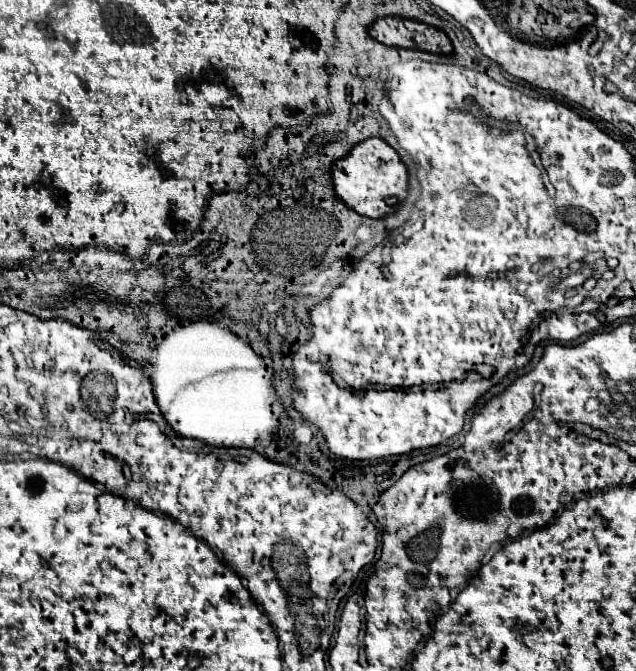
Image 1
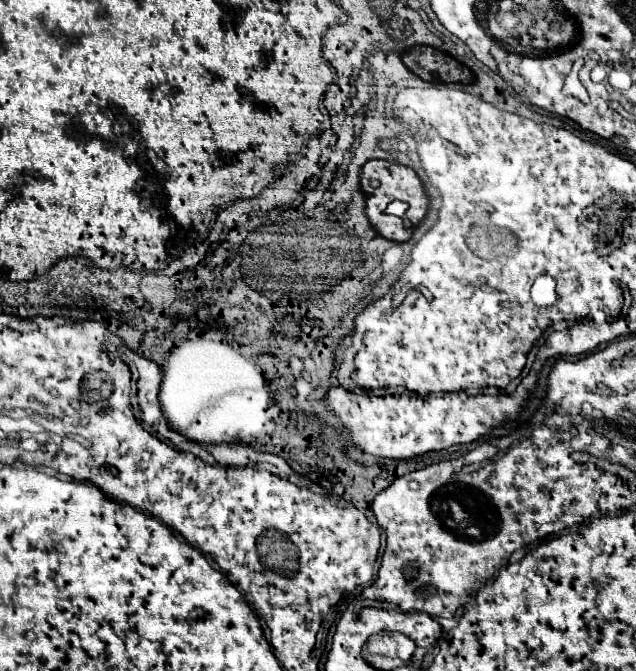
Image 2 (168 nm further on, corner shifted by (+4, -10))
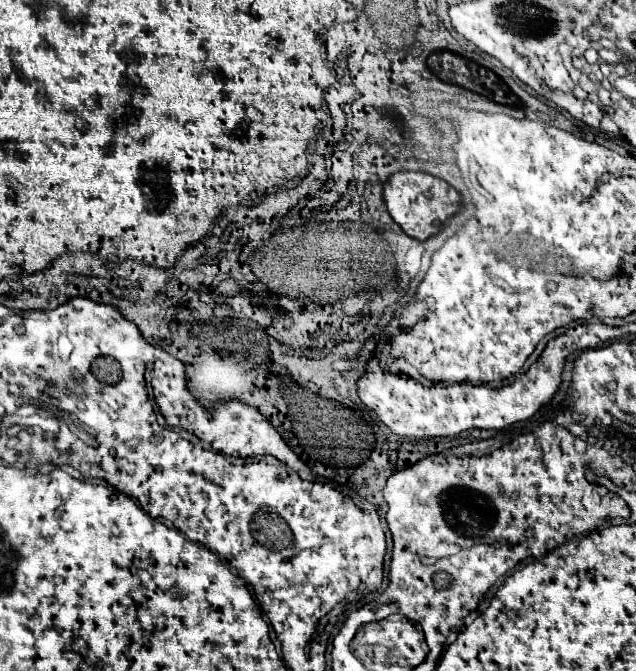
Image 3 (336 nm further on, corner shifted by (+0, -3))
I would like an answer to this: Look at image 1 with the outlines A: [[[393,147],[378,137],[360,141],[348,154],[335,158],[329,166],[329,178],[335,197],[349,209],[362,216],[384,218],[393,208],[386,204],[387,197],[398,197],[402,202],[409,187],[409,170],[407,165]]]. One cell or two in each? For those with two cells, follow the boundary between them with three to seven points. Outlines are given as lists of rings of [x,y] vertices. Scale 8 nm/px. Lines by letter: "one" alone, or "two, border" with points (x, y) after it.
A: one

